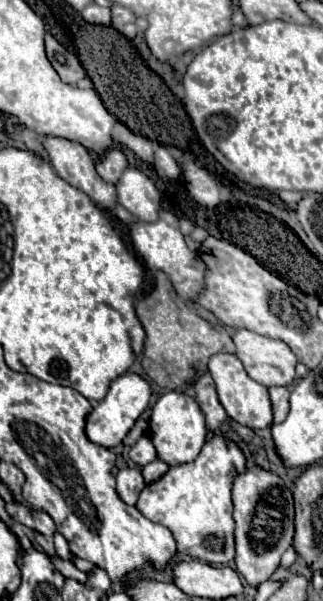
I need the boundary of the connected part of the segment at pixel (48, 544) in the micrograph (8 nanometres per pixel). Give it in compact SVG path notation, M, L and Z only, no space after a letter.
M34 533L34 537L36 537L38 545L44 549L44 553L46 553L48 557L58 557L58 553L56 553L56 549L54 549L52 537L44 537L44 535L40 535L40 533Z

